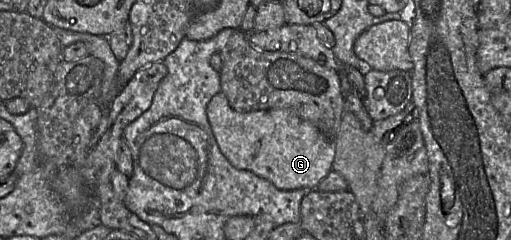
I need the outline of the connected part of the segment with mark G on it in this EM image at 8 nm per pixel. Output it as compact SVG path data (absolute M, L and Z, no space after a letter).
M220 91L210 99L206 114L218 146L231 165L237 169L252 171L278 189L316 189L319 182L332 171L335 140L324 135L313 123L299 117L291 108L237 112L229 105L226 95Z

